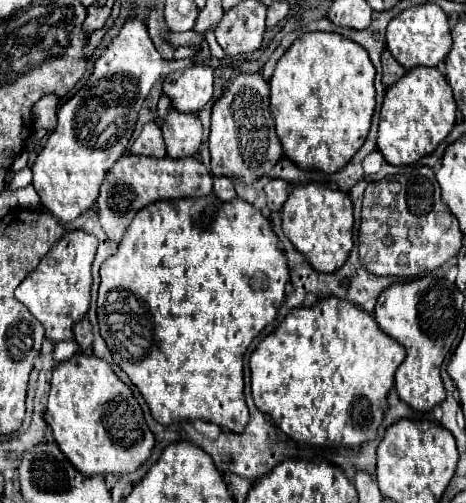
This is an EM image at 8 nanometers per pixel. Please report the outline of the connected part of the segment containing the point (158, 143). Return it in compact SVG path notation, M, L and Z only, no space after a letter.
M147 123L139 137L131 145L133 155L147 155L147 157L165 157L165 143L163 133L157 123Z

